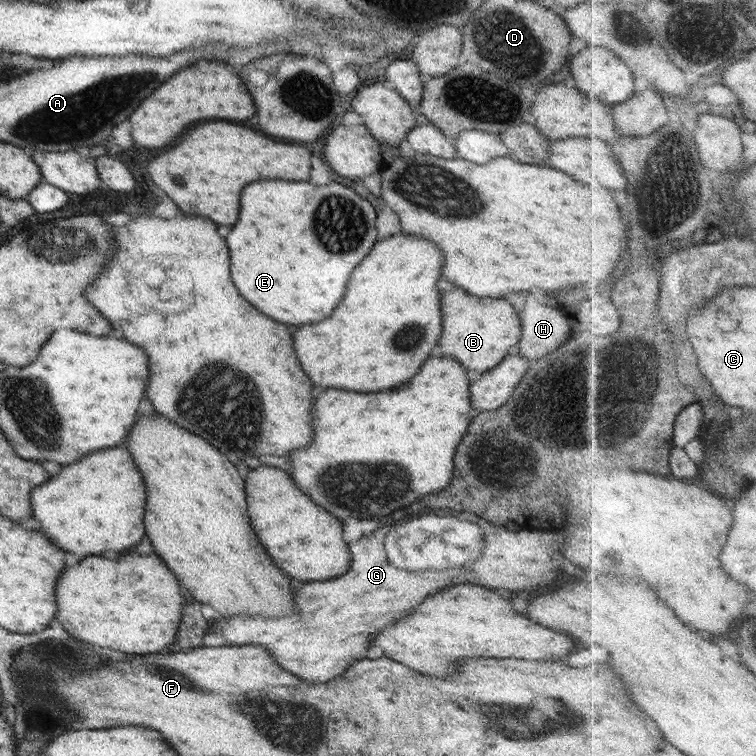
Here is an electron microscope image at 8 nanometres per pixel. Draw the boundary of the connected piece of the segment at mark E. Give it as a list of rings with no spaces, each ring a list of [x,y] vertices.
[[[262,180],[262,182],[248,184],[242,190],[242,196],[240,196],[240,220],[236,222],[232,232],[226,236],[226,244],[230,248],[230,274],[232,274],[232,282],[236,284],[238,292],[252,306],[256,306],[262,314],[268,314],[276,322],[282,322],[282,324],[286,322],[286,324],[296,324],[296,326],[320,322],[320,320],[328,318],[332,314],[332,310],[340,304],[340,300],[342,300],[342,296],[346,292],[346,282],[348,282],[352,270],[364,260],[368,250],[372,250],[372,246],[376,244],[374,222],[376,222],[374,206],[368,200],[364,200],[362,196],[358,196],[354,189],[342,186],[338,182],[332,182],[328,186],[316,186],[316,184],[310,184],[310,182],[286,182],[286,180]]]

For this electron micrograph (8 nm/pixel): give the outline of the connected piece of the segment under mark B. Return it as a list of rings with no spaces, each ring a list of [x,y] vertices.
[[[460,288],[442,292],[442,336],[438,340],[440,354],[458,360],[468,370],[478,373],[492,370],[508,355],[508,349],[521,339],[518,314],[510,302],[498,298],[474,298]]]

